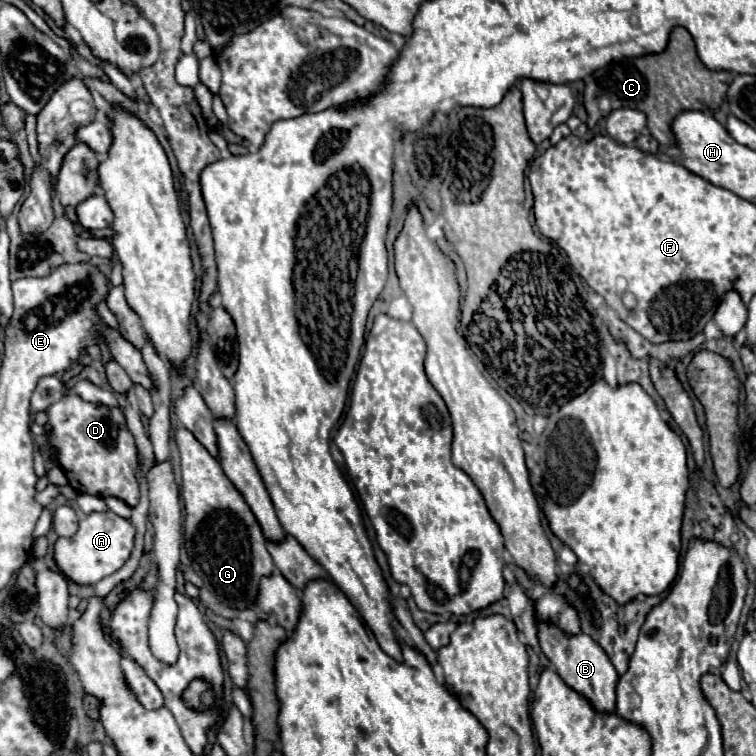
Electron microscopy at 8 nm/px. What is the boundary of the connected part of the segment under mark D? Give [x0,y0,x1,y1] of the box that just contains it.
[46,394,140,508]

